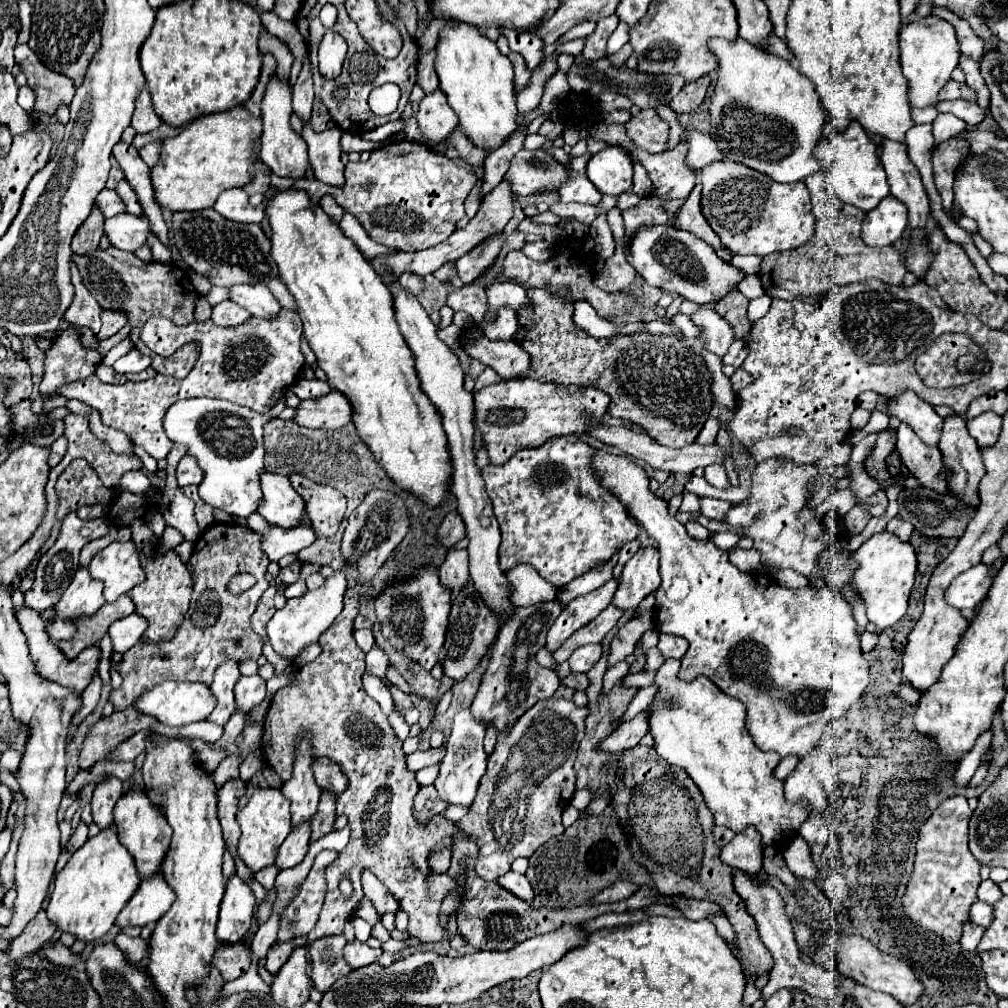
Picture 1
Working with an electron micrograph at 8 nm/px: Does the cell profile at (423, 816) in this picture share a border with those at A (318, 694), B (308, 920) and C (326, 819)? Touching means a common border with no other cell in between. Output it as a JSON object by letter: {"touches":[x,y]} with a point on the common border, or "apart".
{"A":{"touches":[415,816]},"B":"apart","C":"apart"}

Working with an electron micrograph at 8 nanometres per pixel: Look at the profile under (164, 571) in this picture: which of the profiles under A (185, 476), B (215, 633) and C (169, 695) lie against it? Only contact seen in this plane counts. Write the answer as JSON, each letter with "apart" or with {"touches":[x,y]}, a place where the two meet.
{"A":"apart","B":{"touches":[178,627]},"C":"apart"}

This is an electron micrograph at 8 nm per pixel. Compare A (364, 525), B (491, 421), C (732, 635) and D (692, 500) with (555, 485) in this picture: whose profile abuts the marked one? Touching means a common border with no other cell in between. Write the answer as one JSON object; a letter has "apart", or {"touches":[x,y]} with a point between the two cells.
{"A":"apart","B":{"touches":[532,448]},"C":{"touches":[612,491]},"D":"apart"}

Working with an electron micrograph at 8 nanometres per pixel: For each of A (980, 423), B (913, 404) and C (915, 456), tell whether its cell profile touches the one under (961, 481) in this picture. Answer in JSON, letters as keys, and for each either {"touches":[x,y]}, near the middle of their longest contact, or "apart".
{"A":{"touches":[971,434]},"B":{"touches":[940,433]},"C":{"touches":[939,451]}}

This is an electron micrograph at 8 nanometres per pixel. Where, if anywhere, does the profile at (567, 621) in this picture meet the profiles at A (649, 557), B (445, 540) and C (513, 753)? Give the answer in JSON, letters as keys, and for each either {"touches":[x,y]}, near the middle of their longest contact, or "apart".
{"A":{"touches":[614,593]},"B":"apart","C":"apart"}

